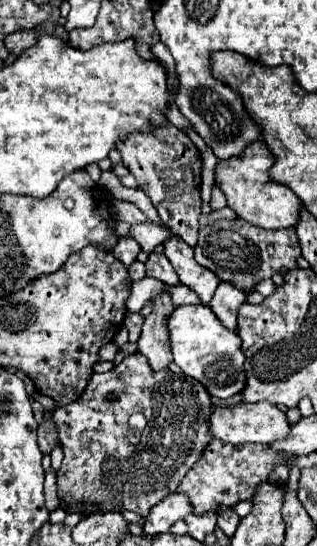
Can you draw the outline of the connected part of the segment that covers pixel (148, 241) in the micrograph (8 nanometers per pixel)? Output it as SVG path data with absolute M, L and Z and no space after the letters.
M145 221L145 223L135 223L129 229L129 235L135 237L141 243L141 249L145 253L153 253L153 249L157 245L161 245L167 237L177 236L170 231L163 231L157 223L153 221Z

